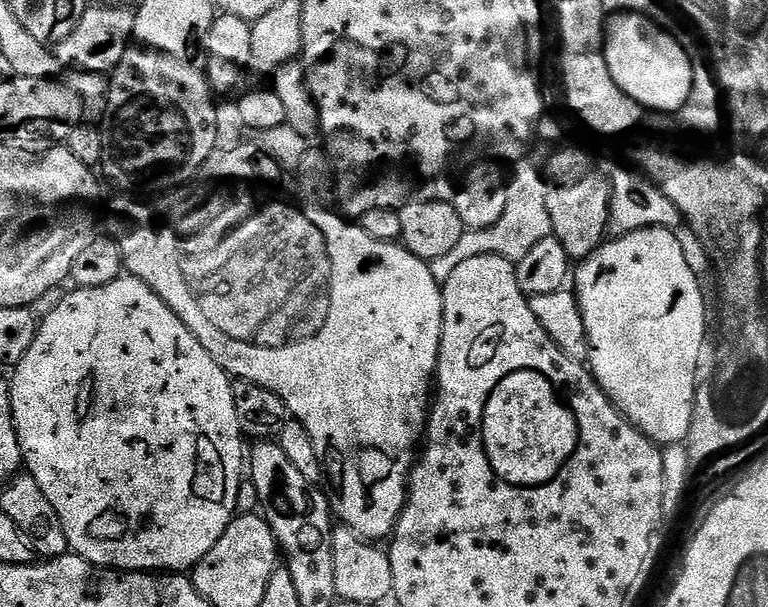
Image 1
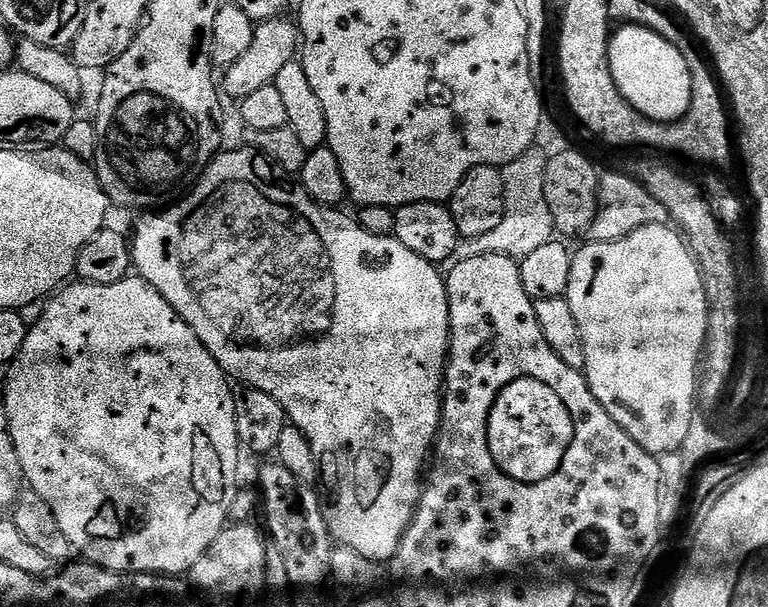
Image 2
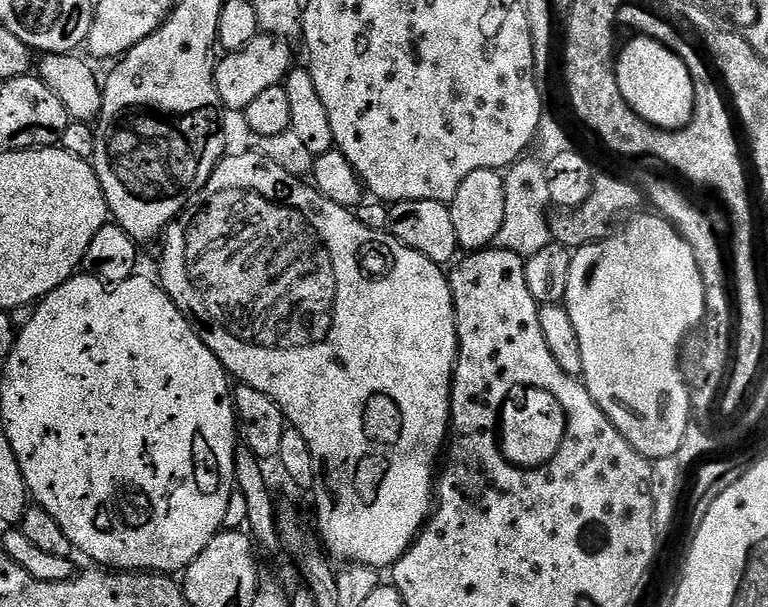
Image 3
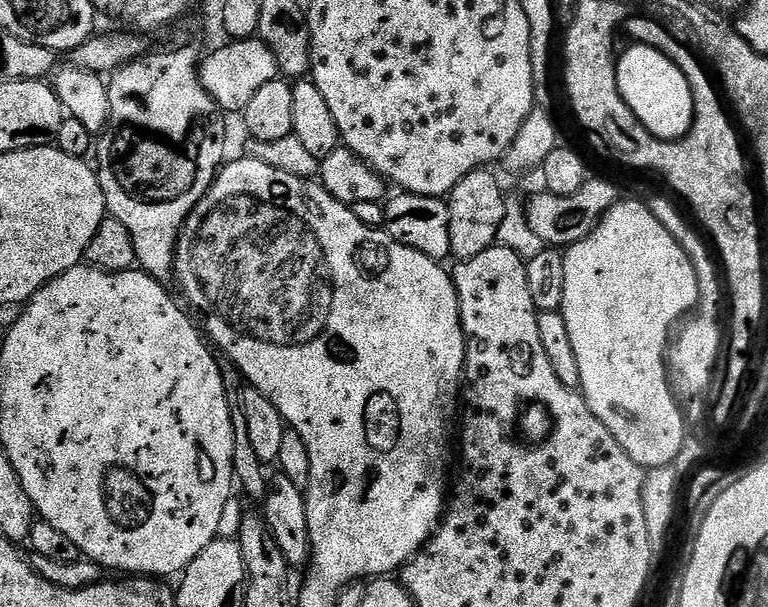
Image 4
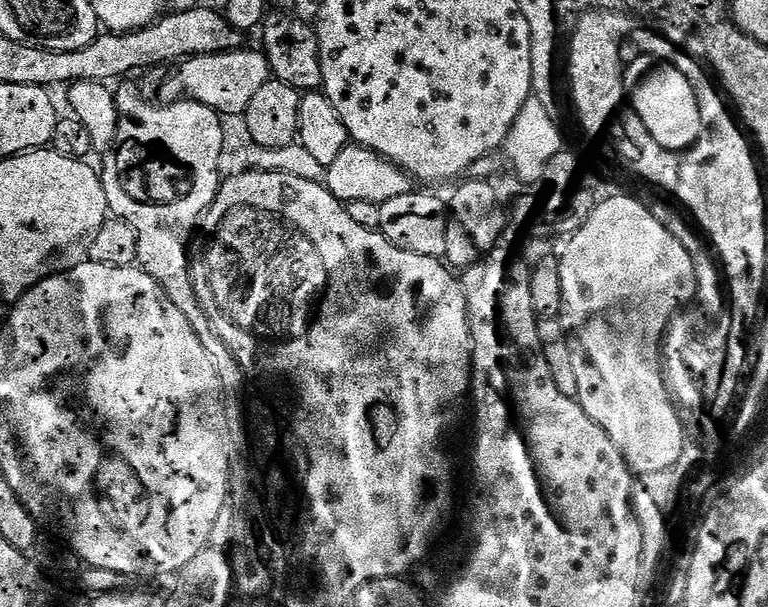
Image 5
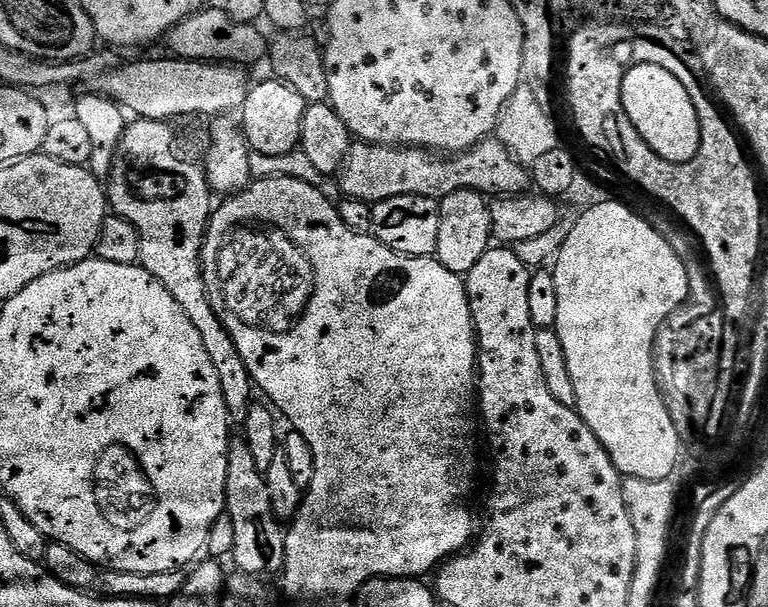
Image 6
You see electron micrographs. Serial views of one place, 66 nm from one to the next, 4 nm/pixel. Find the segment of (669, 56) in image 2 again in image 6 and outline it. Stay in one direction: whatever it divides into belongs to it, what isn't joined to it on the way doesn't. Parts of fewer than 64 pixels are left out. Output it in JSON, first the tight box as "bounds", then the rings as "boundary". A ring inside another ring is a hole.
{"bounds":[616,60,696,156],"boundary":[[[633,60],[617,73],[616,85],[624,108],[638,122],[642,134],[669,156],[683,156],[696,142],[696,105],[687,96],[681,79],[667,66],[652,60]]]}

